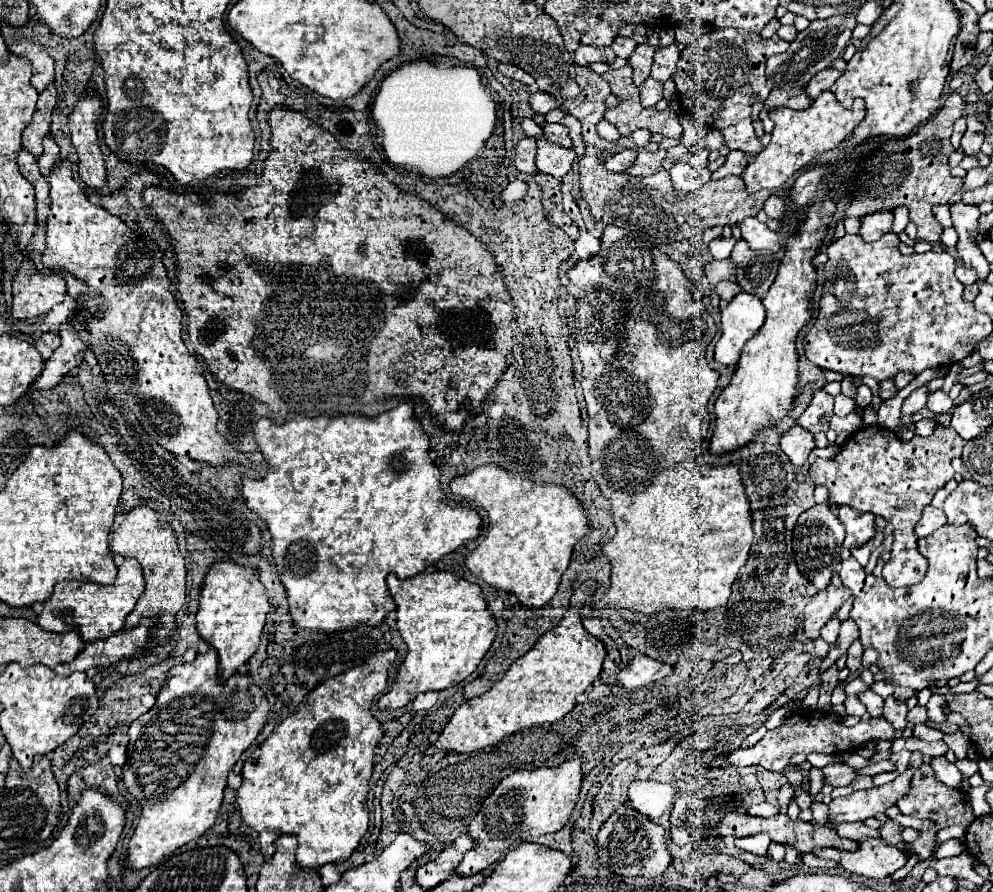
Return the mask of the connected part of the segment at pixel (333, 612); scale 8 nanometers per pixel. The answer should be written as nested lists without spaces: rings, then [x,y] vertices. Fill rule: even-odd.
[[[400,404],[394,410],[388,410],[376,418],[364,418],[364,416],[354,414],[317,416],[314,418],[300,416],[286,422],[286,424],[277,425],[263,417],[258,420],[254,432],[256,432],[256,442],[258,442],[258,446],[260,446],[260,450],[268,462],[268,474],[260,480],[244,478],[242,496],[246,500],[246,506],[252,512],[256,512],[268,524],[268,530],[272,536],[272,560],[276,562],[280,580],[288,592],[290,614],[292,614],[296,628],[336,632],[336,630],[348,630],[348,628],[358,626],[358,624],[368,624],[368,626],[380,624],[384,620],[384,616],[396,608],[396,604],[394,604],[394,600],[386,588],[386,576],[390,572],[396,572],[400,580],[412,578],[412,576],[424,572],[426,566],[438,562],[444,554],[454,552],[456,548],[474,540],[480,534],[480,530],[478,530],[480,516],[476,510],[460,508],[460,504],[458,506],[446,504],[444,492],[442,492],[440,482],[438,482],[440,470],[428,456],[428,438],[426,438],[422,426],[418,424],[418,420],[414,418],[412,404]]]

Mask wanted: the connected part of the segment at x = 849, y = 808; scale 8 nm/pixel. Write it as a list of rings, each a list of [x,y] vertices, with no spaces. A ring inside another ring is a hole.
[[[912,752],[908,768],[896,776],[896,780],[884,784],[884,786],[874,786],[870,790],[858,790],[842,798],[834,798],[828,808],[828,816],[832,824],[840,822],[856,822],[856,820],[866,820],[870,816],[876,816],[880,812],[886,812],[890,806],[894,806],[900,798],[904,798],[910,790],[910,780],[914,770],[922,764],[922,754]]]

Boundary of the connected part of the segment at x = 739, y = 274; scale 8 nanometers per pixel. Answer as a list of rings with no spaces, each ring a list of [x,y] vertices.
[[[738,240],[730,260],[736,264],[736,282],[738,286],[762,298],[768,288],[772,286],[776,272],[778,272],[778,256],[776,254],[764,254],[764,250],[752,250],[744,240]]]

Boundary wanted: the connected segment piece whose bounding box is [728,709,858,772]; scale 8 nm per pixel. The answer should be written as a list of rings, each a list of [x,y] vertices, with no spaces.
[[[818,709],[800,710],[796,714],[790,714],[786,722],[768,733],[752,748],[738,748],[736,752],[730,754],[730,762],[734,766],[752,766],[758,764],[766,770],[782,772],[782,768],[788,766],[790,758],[798,752],[812,754],[812,752],[824,752],[824,754],[838,754],[838,752],[848,752],[848,750],[858,750],[858,746],[852,746],[852,727],[847,727],[842,721],[832,720],[828,714],[820,712]]]

